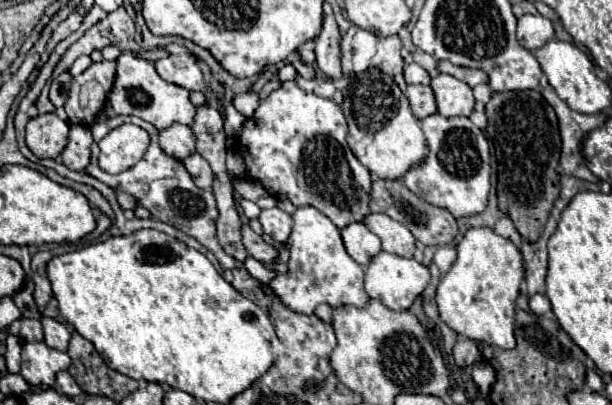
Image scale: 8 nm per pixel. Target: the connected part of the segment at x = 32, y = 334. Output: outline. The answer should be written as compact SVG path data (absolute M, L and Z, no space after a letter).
M24 319L22 321L22 329L20 329L20 337L25 342L43 341L41 321L37 319Z

